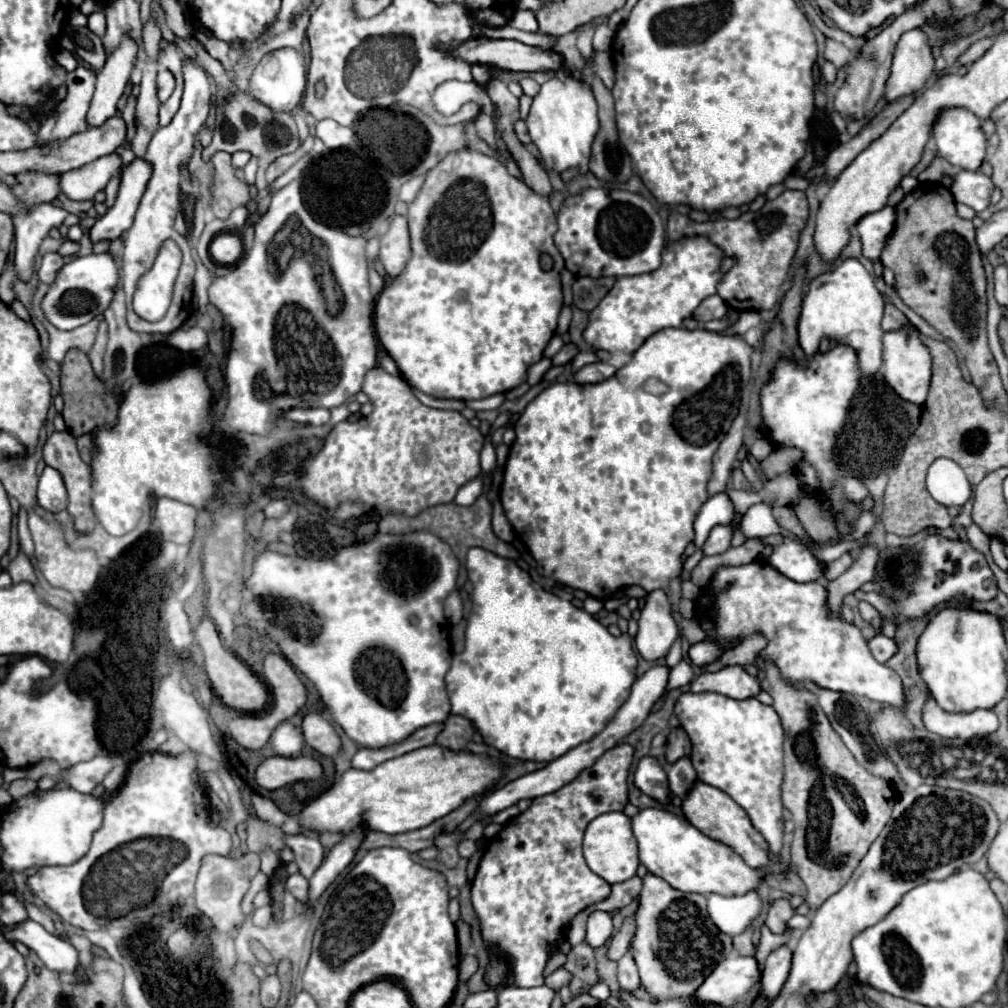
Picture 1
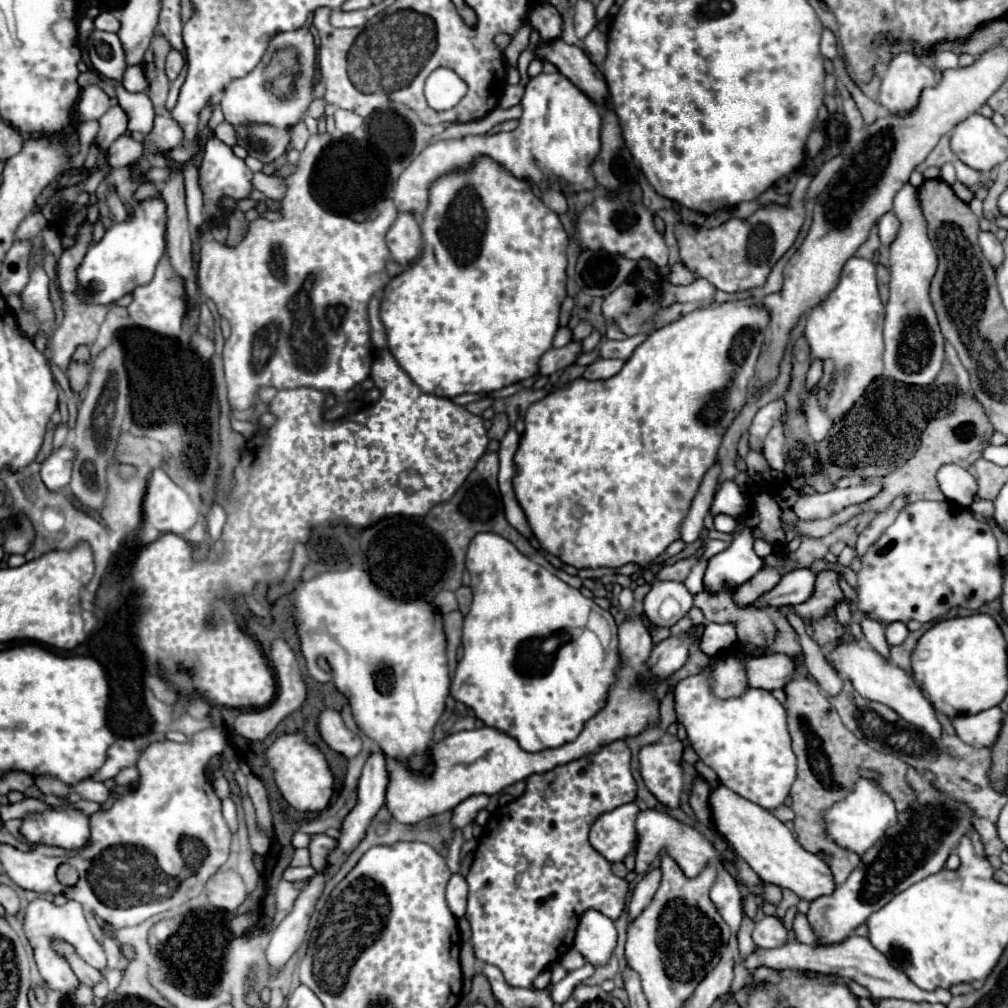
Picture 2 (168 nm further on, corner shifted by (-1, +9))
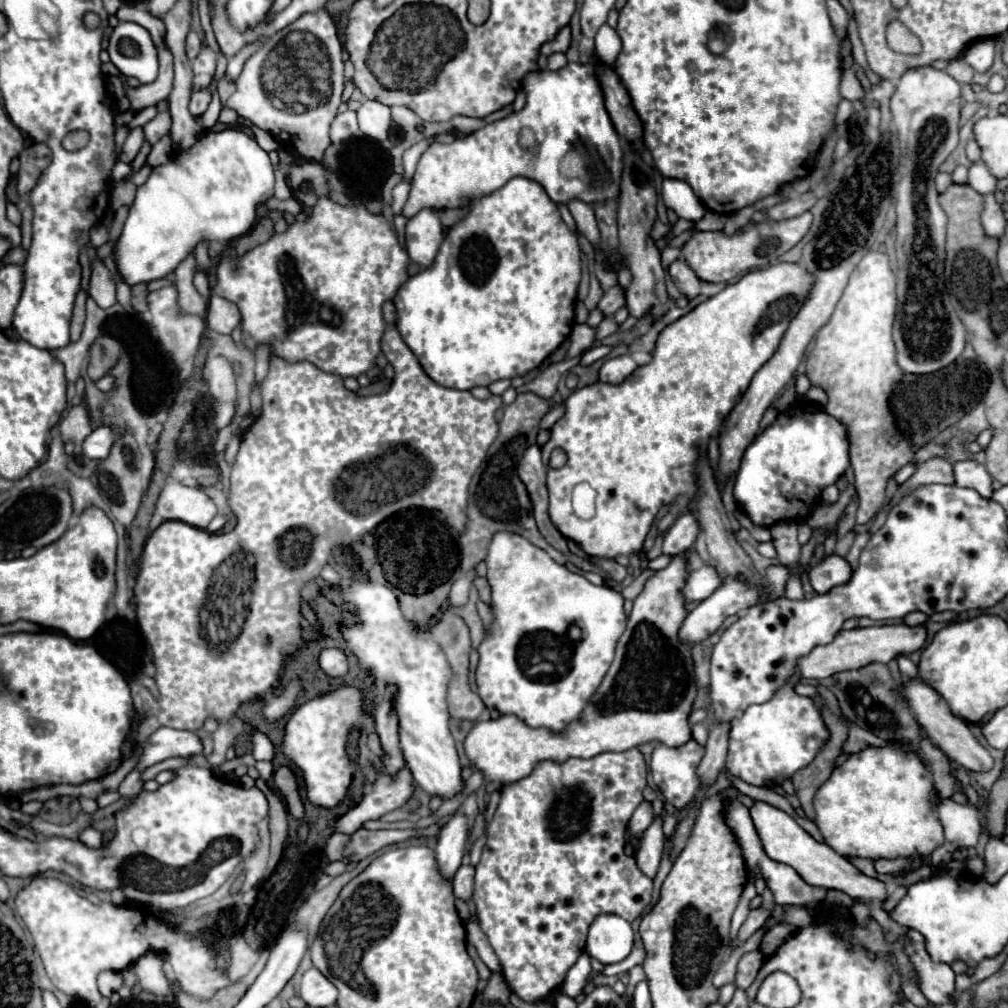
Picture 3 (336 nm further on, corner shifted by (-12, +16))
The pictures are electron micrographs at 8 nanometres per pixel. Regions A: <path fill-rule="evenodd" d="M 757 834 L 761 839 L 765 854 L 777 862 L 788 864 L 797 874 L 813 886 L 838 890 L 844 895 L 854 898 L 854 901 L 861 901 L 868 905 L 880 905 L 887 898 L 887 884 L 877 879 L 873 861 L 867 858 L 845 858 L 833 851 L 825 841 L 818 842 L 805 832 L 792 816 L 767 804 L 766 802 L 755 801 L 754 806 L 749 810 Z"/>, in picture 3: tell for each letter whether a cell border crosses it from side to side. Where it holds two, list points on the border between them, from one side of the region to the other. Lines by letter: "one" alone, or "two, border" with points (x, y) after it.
A: two, border (847, 859), (865, 874), (875, 877)

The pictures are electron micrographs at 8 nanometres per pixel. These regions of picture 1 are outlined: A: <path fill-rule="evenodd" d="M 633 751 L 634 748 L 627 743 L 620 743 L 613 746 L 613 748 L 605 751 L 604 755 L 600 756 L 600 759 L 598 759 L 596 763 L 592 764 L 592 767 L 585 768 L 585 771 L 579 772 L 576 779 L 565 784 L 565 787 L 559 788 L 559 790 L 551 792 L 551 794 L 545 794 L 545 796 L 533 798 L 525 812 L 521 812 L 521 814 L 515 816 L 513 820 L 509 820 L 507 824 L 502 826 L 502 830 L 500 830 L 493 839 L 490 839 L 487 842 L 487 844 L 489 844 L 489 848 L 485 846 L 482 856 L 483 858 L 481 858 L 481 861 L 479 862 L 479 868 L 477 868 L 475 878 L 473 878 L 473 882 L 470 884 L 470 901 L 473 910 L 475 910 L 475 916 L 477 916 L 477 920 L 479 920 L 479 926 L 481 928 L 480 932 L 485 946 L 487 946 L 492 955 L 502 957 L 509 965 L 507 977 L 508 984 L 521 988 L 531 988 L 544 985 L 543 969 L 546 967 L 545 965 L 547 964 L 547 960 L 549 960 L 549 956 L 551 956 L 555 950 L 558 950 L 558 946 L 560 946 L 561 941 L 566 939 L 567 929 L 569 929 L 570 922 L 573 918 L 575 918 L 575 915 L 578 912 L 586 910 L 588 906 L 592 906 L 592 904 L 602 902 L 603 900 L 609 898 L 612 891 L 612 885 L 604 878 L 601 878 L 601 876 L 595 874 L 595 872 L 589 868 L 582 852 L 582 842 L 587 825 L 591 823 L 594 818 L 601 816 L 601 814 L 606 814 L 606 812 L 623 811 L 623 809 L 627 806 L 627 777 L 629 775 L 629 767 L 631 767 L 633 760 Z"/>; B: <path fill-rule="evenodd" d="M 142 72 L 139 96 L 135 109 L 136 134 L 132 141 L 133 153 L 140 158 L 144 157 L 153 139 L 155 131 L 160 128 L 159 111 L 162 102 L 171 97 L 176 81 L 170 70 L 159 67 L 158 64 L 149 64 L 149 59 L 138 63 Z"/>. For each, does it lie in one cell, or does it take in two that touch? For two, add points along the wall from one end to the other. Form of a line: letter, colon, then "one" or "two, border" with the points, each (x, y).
A: one
B: two, border (159, 67), (155, 84), (157, 96), (161, 102)

